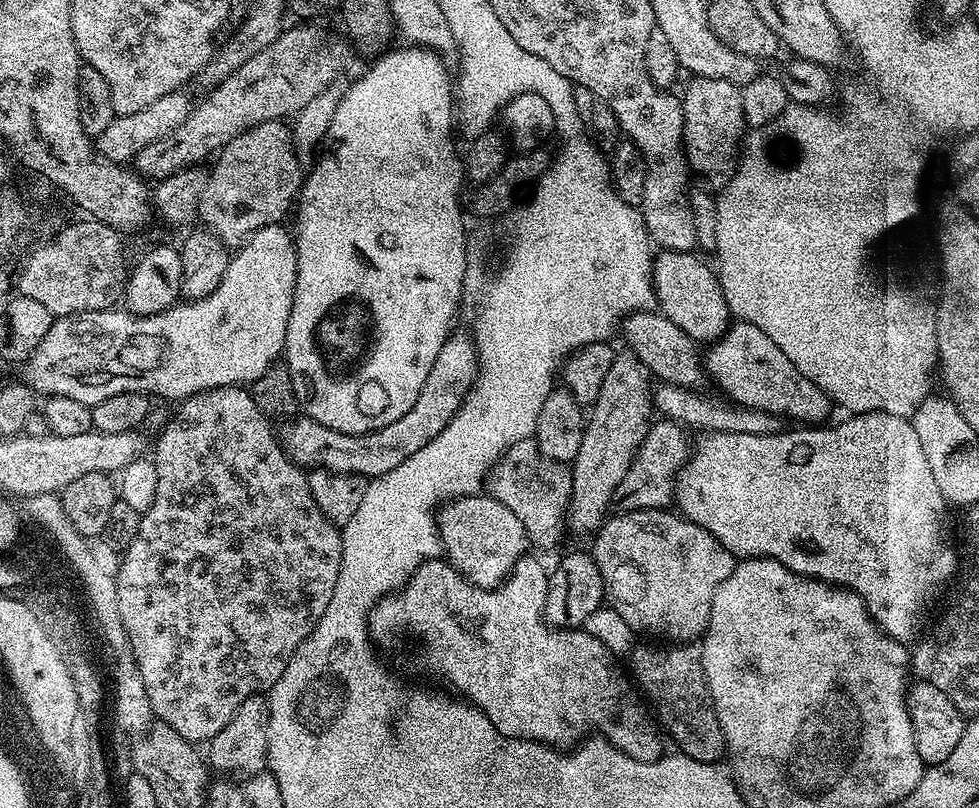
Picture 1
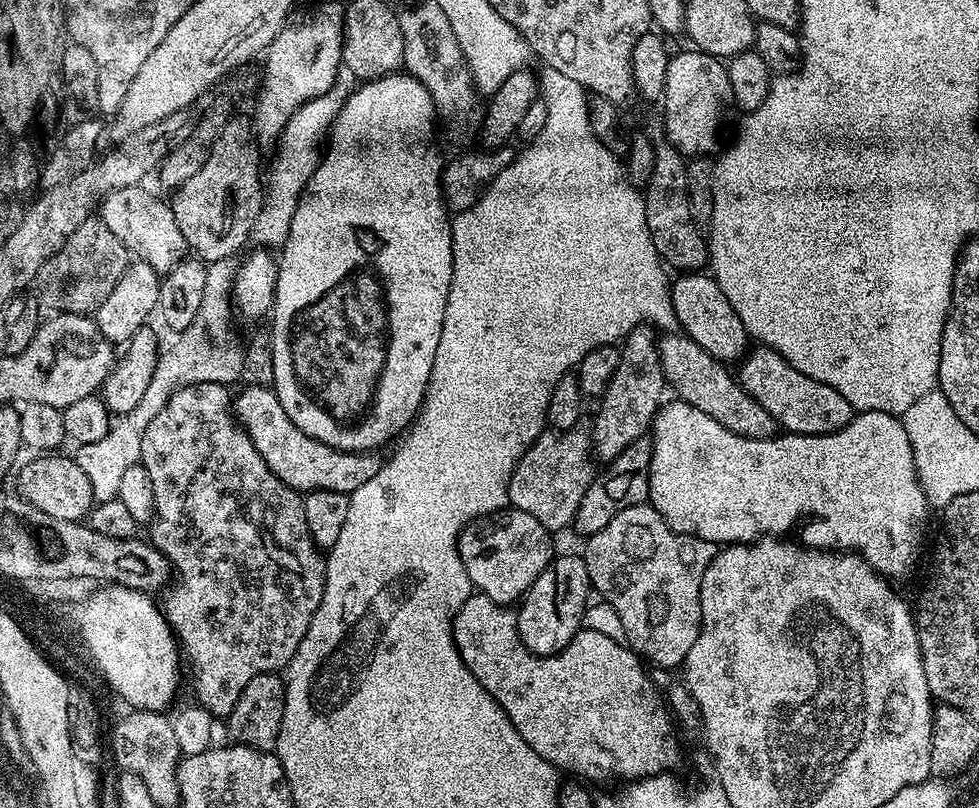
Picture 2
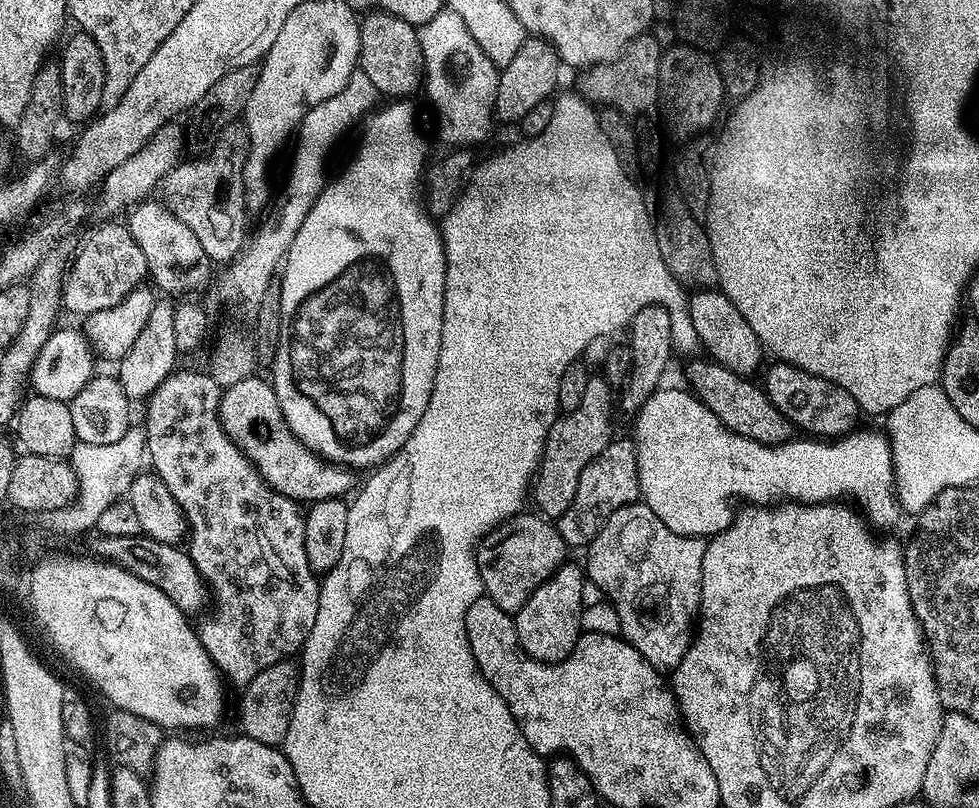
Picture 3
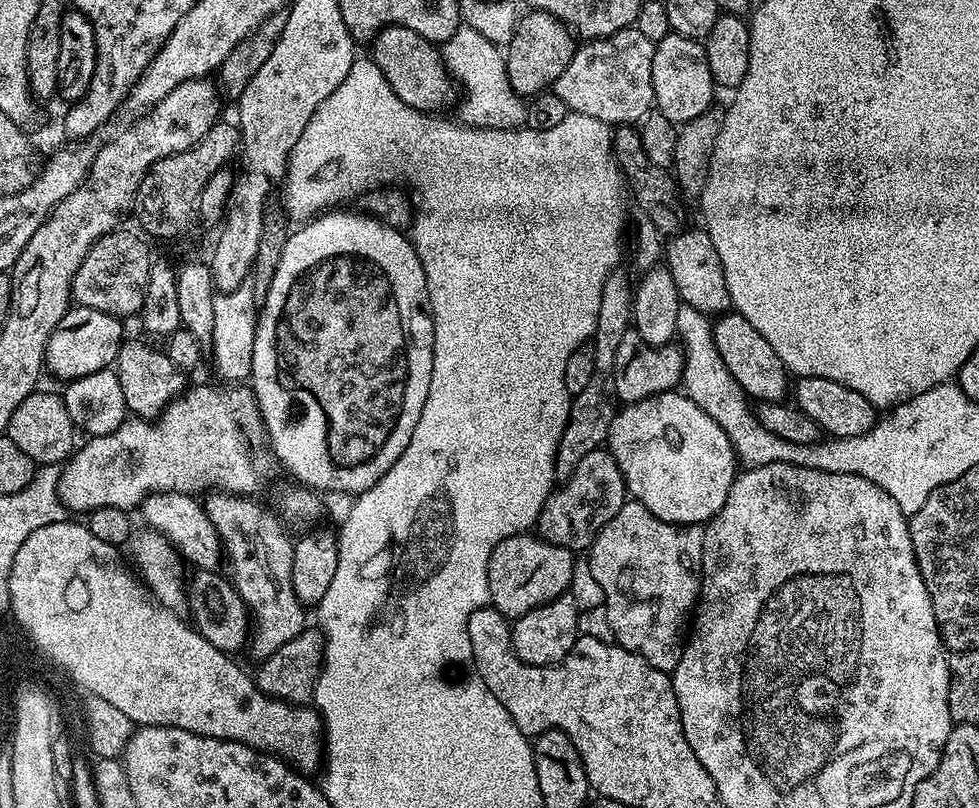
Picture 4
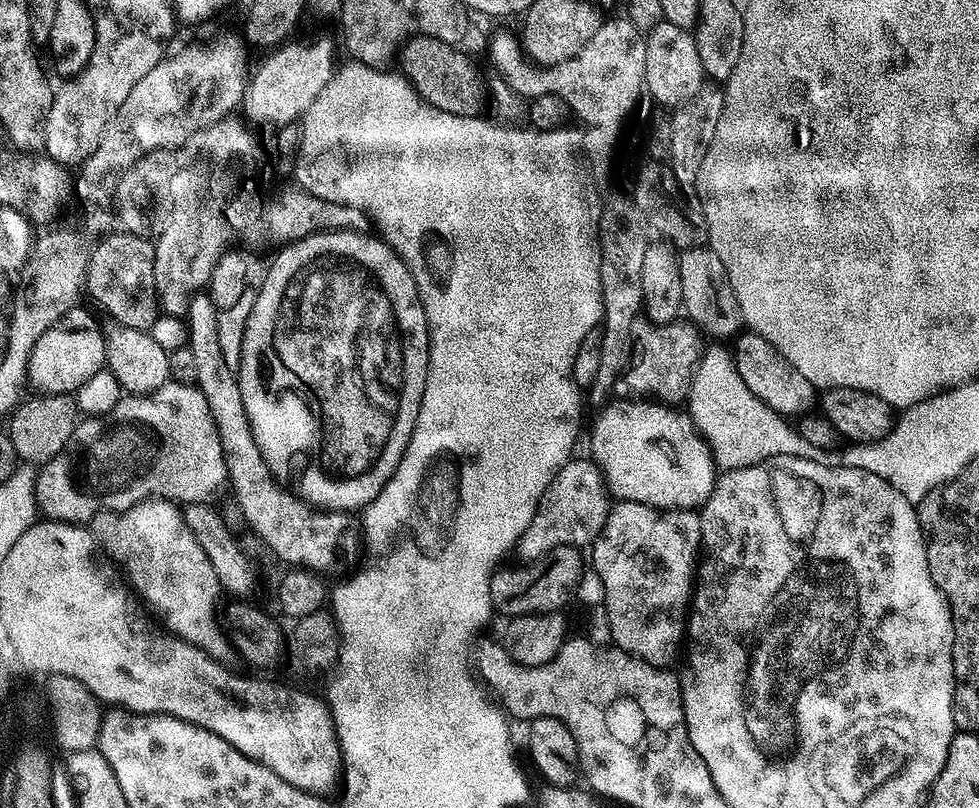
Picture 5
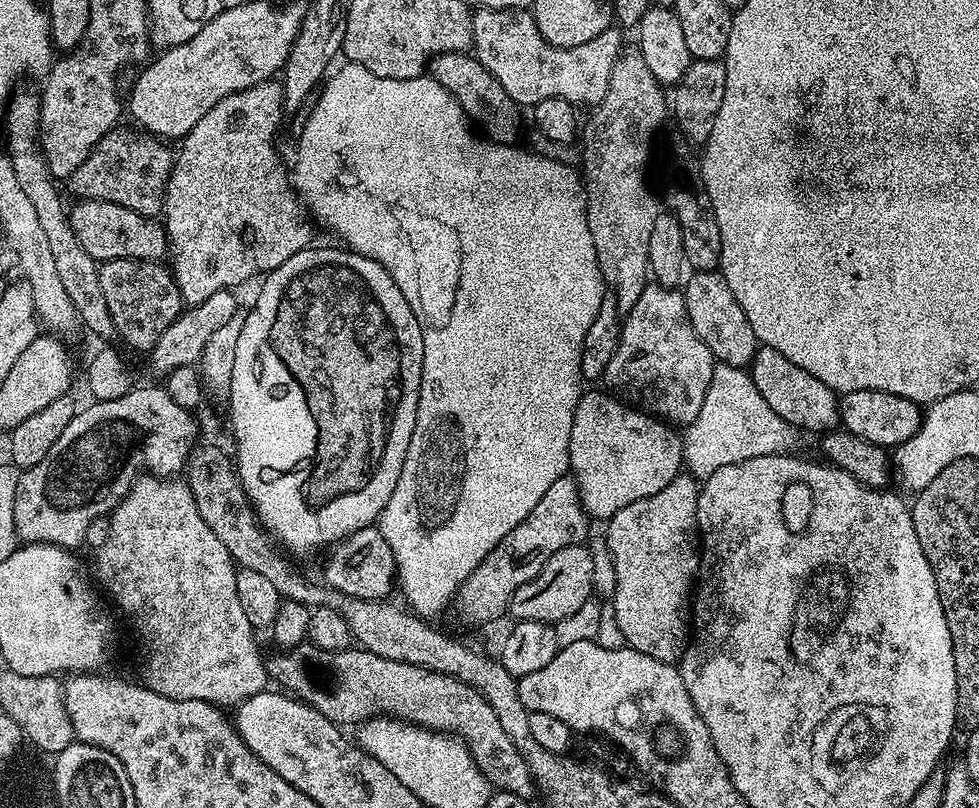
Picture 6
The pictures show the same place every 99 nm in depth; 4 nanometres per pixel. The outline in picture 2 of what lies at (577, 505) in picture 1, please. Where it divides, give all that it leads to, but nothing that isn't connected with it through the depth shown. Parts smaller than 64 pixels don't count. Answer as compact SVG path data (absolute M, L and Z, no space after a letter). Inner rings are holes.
M647 323L630 330L630 334L622 341L619 353L618 366L598 400L600 409L596 412L596 426L590 430L592 450L597 461L611 462L622 454L622 450L626 450L626 446L630 446L630 442L641 439L651 429L665 399L666 385L658 336Z

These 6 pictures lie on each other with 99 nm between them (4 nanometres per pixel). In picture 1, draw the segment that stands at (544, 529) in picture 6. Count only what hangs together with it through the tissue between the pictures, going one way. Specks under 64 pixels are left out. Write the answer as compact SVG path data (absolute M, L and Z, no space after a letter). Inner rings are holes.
M660 418L649 427L646 438L636 449L636 456L628 466L626 478L612 495L611 507L617 513L641 512L647 508L667 509L674 500L676 477L690 459L690 444L683 427L675 420ZM657 423L657 424L656 424Z

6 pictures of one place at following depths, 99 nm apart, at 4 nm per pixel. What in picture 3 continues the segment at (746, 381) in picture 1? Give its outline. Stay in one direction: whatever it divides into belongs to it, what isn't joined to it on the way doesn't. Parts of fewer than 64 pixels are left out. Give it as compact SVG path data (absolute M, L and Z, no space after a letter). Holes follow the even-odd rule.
M776 362L773 365L768 377L762 380L762 387L768 393L770 402L774 402L774 406L778 406L786 418L790 418L793 426L804 431L801 433L816 438L839 438L857 427L856 419L861 419L862 413L858 402L854 402L845 388L793 364Z

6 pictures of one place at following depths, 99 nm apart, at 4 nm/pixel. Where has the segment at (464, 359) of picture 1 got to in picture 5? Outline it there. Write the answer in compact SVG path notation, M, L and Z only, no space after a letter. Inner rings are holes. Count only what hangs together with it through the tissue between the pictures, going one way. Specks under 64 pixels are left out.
M169 379L168 383L158 386L158 390L149 392L147 395L121 395L120 400L109 412L101 416L84 416L76 425L76 429L70 434L66 446L54 458L50 458L36 472L36 507L49 520L61 522L87 522L94 518L94 514L105 510L123 510L132 508L135 504L149 498L170 500L180 506L198 504L207 501L208 495L216 491L220 483L223 485L226 480L224 471L224 455L218 438L218 430L214 426L214 418L210 414L210 406L206 406L206 398L202 398L200 389L195 384L179 384L177 380Z

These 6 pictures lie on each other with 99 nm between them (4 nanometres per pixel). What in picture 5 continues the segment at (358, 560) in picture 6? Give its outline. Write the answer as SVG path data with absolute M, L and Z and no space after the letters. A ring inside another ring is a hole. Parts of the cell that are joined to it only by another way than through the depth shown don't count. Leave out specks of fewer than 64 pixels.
M197 293L188 307L186 323L188 325L188 344L194 354L194 363L198 378L195 385L200 389L206 406L214 418L218 438L224 455L224 471L227 483L232 483L232 492L236 495L236 504L244 515L244 520L256 531L256 536L277 556L285 560L288 566L296 570L307 570L325 574L340 560L340 547L348 540L348 516L331 510L312 511L306 507L291 491L278 488L274 474L266 466L250 430L246 412L242 406L240 381L233 369L223 358L218 342L217 318L219 311L207 293Z

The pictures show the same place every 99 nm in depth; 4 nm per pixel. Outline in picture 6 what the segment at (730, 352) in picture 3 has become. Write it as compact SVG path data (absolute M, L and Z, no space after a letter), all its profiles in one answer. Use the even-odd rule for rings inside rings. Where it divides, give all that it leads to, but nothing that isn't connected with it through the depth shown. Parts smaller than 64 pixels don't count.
M757 347L750 371L754 386L758 386L758 394L766 398L770 410L774 410L778 418L782 418L793 428L805 428L808 432L823 434L833 431L840 424L838 393L826 386L826 382L818 382L818 378L814 378L814 374L807 370L802 370L802 366L794 366L794 362L786 358L786 354L778 354L778 350L773 348Z

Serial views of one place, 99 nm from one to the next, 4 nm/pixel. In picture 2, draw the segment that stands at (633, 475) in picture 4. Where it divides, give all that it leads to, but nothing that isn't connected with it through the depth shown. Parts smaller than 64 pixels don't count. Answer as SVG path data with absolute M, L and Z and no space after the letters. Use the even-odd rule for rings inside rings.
M672 398L672 401L670 400L656 413L656 419L653 420L650 429L652 457L648 471L647 503L651 504L654 510L658 510L658 514L662 514L662 518L675 532L684 532L687 536L697 536L717 546L751 544L753 540L761 538L783 537L803 516L816 516L800 532L799 539L804 547L854 552L861 556L874 571L879 572L885 578L907 574L908 567L911 566L912 559L916 556L916 536L920 536L924 532L924 519L927 518L928 512L930 513L930 505L924 496L924 487L921 486L916 477L910 440L906 438L904 421L901 417L891 416L888 412L856 412L845 428L829 432L826 436L777 434L770 440L759 440L758 438L739 436L726 430L726 426L714 422L714 418L710 418L710 414L702 414L702 410L690 406L682 399Z

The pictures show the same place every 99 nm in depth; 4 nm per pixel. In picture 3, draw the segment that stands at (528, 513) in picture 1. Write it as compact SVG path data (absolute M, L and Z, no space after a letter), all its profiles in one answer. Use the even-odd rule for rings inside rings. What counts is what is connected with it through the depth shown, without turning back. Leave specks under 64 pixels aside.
M600 374L589 375L586 391L574 410L557 416L554 426L550 426L544 453L540 459L539 469L534 477L534 500L541 513L548 518L559 518L574 502L574 494L578 490L578 478L582 478L582 470L606 446L612 443L612 392L613 385Z

